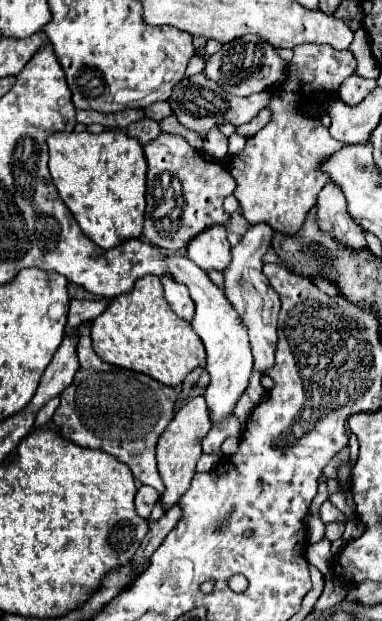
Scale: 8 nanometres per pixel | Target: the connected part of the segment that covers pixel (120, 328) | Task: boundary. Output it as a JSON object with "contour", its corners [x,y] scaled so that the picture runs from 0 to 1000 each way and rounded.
{"contour":[[[419,446],[361,449],[340,475],[293,481],[267,507],[241,517],[241,556],[262,578],[340,597],[377,601],[440,623],[461,623],[482,607],[539,585],[539,565],[497,520],[476,520],[429,481]]]}

